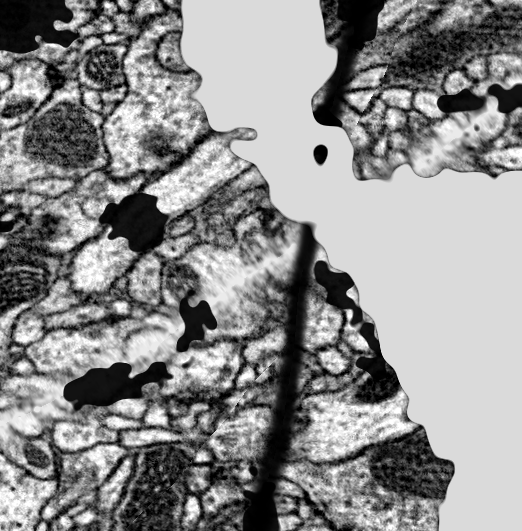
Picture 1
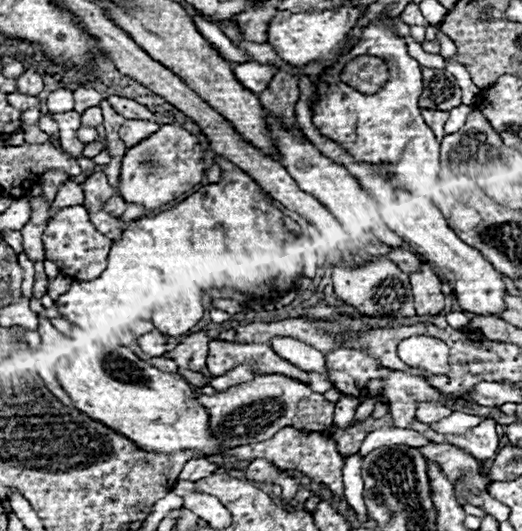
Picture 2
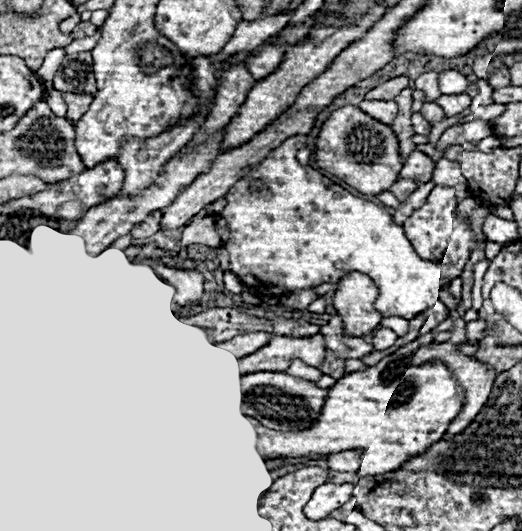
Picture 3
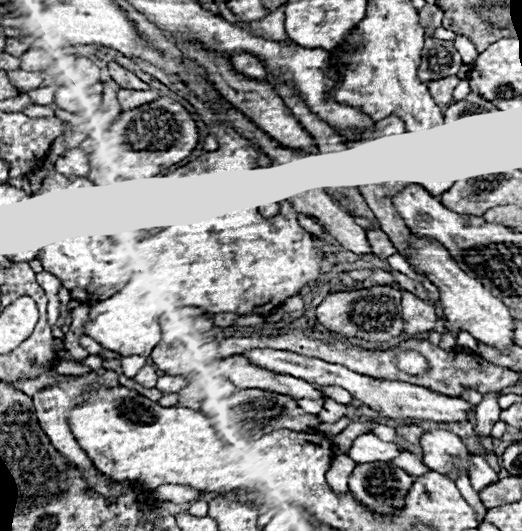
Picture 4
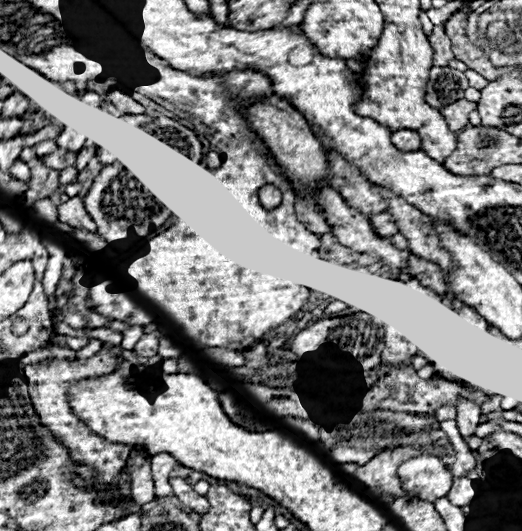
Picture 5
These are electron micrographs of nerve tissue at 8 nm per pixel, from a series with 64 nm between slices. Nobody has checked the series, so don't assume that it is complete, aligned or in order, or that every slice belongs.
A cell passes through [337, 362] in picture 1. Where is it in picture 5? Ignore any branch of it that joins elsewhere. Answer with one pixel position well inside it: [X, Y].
[148, 345]

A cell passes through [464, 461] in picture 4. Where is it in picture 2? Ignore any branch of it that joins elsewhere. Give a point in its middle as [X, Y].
[429, 413]

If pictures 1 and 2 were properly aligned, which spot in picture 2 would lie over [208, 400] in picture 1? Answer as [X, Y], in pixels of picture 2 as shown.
[356, 399]

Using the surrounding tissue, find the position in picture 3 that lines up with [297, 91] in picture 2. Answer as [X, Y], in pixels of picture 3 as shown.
[217, 72]

